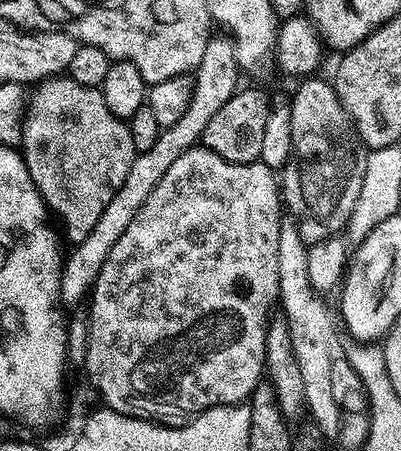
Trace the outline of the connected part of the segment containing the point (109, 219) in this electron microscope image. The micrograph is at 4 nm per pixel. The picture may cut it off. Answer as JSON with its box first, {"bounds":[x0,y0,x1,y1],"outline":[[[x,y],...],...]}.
{"bounds":[60,34,242,305],"outline":[[[216,34],[206,42],[202,62],[198,62],[194,73],[194,87],[190,106],[186,106],[186,114],[182,114],[182,118],[178,118],[174,126],[163,129],[158,134],[158,142],[154,142],[150,150],[137,152],[134,162],[130,162],[126,182],[118,186],[114,198],[110,198],[106,210],[102,210],[102,215],[98,217],[94,230],[90,230],[90,234],[86,234],[86,238],[82,238],[82,242],[71,249],[73,252],[69,256],[67,253],[63,257],[60,270],[60,299],[65,305],[79,305],[83,301],[80,299],[83,296],[85,299],[91,293],[110,250],[114,250],[114,242],[122,238],[123,231],[134,220],[134,214],[142,208],[142,202],[149,197],[150,190],[158,184],[162,174],[174,164],[175,159],[203,141],[210,118],[214,118],[214,114],[218,114],[218,110],[222,110],[222,106],[226,106],[226,102],[230,102],[232,95],[238,91],[239,84],[236,83],[240,80],[242,65],[236,61],[235,43],[227,35],[224,36]]]}

